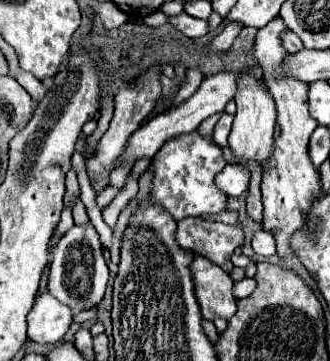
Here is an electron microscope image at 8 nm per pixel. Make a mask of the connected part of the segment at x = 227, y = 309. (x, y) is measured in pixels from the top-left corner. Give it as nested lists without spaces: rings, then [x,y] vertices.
[[[199,255],[191,263],[191,273],[203,319],[213,321],[217,317],[223,317],[229,321],[237,311],[237,299],[233,297],[233,279],[229,273]]]

